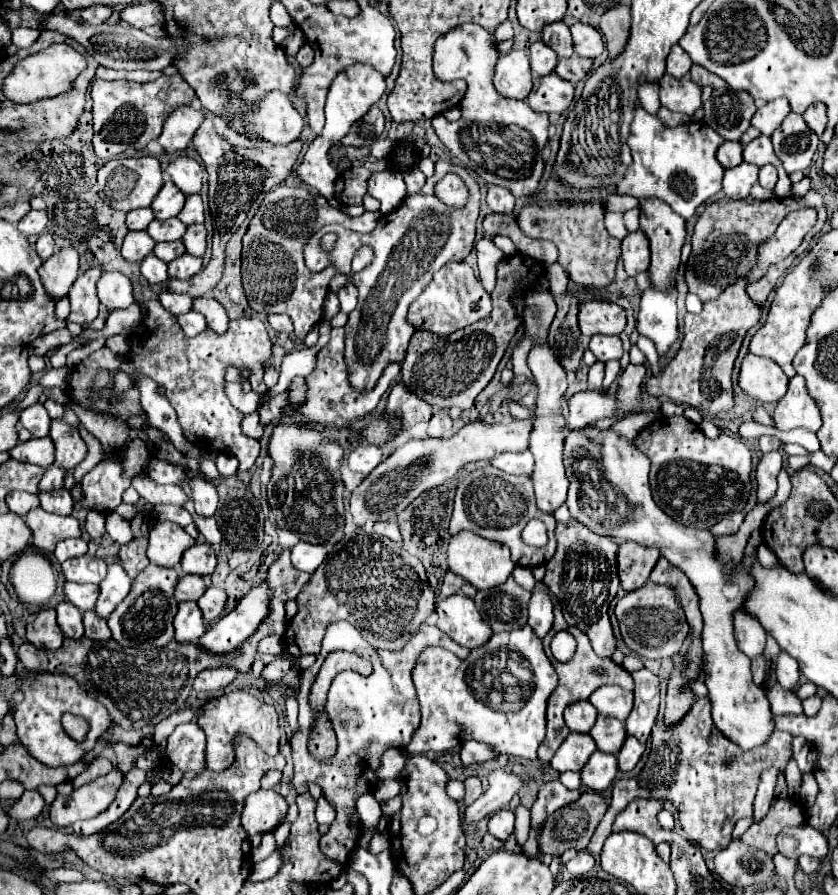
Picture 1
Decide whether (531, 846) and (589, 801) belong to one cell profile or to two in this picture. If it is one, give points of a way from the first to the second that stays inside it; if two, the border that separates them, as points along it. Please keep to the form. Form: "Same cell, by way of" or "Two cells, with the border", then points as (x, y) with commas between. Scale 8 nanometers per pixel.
Two cells, with the border (551, 857), (540, 850), (538, 840), (542, 826), (546, 824), (546, 816), (550, 816), (555, 811), (577, 801), (581, 791)

